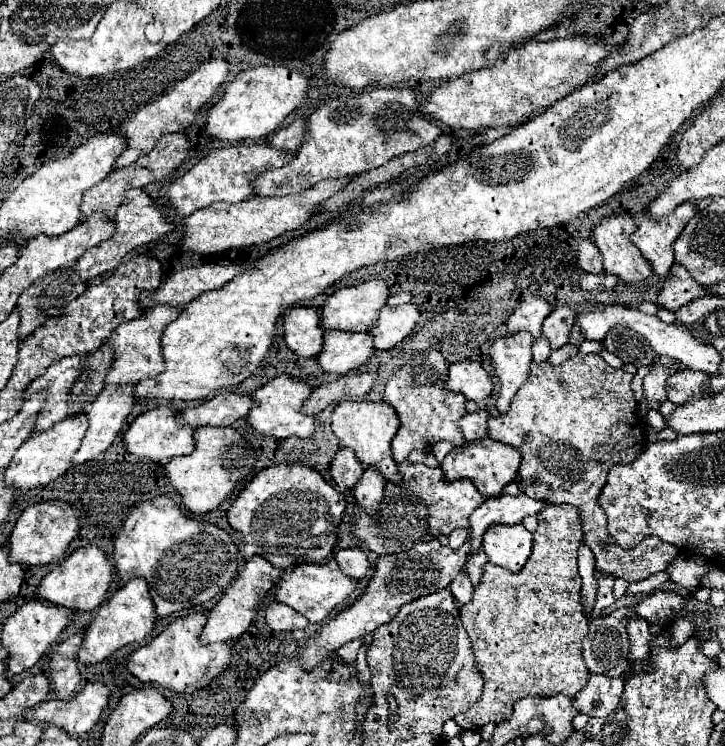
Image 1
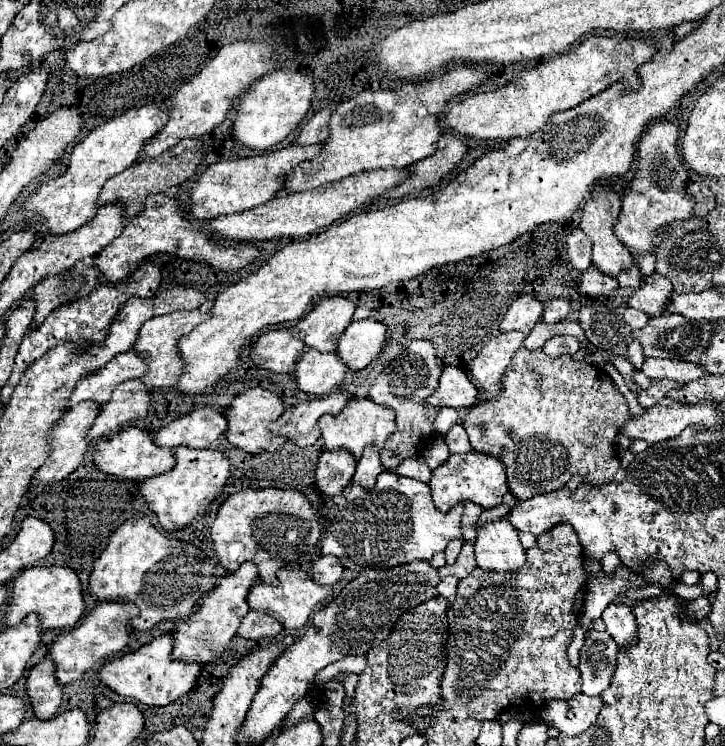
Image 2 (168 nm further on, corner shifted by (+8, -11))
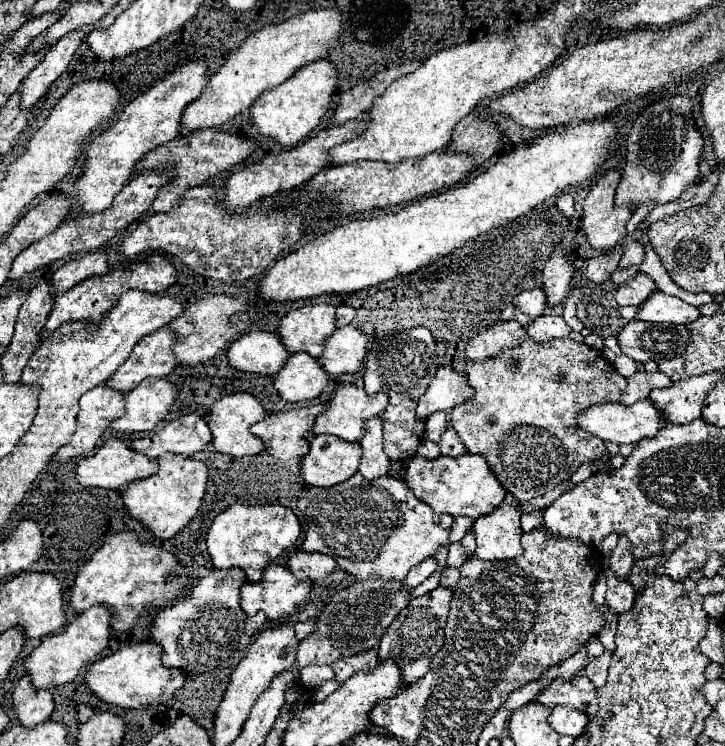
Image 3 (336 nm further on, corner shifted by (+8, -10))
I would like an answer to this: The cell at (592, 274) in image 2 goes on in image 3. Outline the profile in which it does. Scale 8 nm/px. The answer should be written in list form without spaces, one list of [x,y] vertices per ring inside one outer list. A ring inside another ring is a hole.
[[[616,247],[610,255],[596,255],[588,261],[588,267],[586,267],[586,277],[594,283],[606,283],[610,281],[612,273],[618,269],[618,261],[620,261],[620,255],[622,255],[622,249]]]

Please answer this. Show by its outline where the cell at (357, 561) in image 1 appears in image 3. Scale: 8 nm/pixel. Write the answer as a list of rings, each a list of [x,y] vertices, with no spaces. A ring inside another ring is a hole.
[[[298,551],[296,555],[290,557],[288,567],[290,567],[290,571],[294,571],[294,575],[298,579],[314,581],[314,579],[328,577],[336,569],[336,563],[334,563],[334,559],[330,555]]]

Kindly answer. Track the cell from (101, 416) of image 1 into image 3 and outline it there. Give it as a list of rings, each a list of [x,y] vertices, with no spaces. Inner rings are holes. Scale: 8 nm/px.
[[[146,379],[136,389],[124,395],[126,411],[120,419],[110,423],[112,431],[134,433],[150,431],[170,411],[178,389],[166,379]]]

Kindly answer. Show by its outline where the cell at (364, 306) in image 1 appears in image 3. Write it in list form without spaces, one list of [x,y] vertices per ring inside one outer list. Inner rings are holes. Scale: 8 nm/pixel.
[[[306,305],[286,313],[280,321],[278,335],[288,351],[298,353],[306,351],[314,357],[320,357],[326,345],[326,339],[336,329],[336,307],[334,305]]]

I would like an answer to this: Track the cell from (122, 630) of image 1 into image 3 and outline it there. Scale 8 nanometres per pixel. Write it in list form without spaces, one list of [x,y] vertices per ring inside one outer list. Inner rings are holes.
[[[90,607],[88,611],[76,615],[76,619],[62,633],[42,639],[42,643],[26,659],[26,671],[30,673],[32,685],[36,689],[54,689],[58,685],[74,681],[76,675],[108,647],[112,633],[110,619],[112,615],[106,607]]]

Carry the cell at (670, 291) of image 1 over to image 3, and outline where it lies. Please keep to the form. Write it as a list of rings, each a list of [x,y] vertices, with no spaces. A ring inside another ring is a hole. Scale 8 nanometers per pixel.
[[[638,273],[626,285],[618,287],[616,301],[618,301],[618,305],[640,307],[646,301],[646,297],[650,297],[654,291],[656,291],[656,281],[646,273]]]

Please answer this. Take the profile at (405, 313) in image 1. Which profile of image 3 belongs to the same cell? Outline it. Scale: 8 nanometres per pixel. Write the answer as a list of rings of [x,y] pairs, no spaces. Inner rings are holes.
[[[354,325],[338,327],[326,343],[324,355],[318,359],[330,375],[358,373],[364,365],[368,337]]]

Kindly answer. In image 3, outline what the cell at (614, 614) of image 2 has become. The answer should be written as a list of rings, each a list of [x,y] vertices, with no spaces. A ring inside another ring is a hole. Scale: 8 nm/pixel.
[[[606,571],[606,585],[606,605],[612,609],[612,613],[622,615],[624,611],[630,611],[630,607],[634,605],[634,589],[630,587],[630,583],[614,577],[612,571]]]

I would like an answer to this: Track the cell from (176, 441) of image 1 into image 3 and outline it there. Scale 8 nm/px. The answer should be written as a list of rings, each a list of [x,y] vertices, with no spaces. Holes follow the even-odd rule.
[[[110,437],[96,455],[92,457],[84,457],[78,467],[76,467],[76,477],[82,485],[86,487],[104,487],[104,489],[120,489],[122,485],[136,481],[136,479],[144,479],[158,473],[158,463],[148,459],[142,453],[136,453],[126,441]]]

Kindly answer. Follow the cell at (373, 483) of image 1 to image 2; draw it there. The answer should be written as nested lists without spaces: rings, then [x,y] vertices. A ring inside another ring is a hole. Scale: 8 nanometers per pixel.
[[[374,444],[366,446],[360,460],[358,460],[358,466],[356,466],[356,472],[354,472],[354,482],[366,486],[366,488],[372,488],[374,482],[376,482],[376,476],[382,474],[384,468],[380,464],[380,456],[378,456],[378,448]]]

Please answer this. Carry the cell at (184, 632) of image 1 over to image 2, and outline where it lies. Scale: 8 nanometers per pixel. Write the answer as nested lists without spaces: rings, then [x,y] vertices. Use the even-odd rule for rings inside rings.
[[[170,634],[154,638],[150,644],[140,646],[136,652],[128,652],[108,664],[98,668],[98,676],[102,684],[114,690],[120,696],[128,696],[146,706],[166,706],[176,698],[190,692],[196,686],[196,678],[200,674],[198,664],[186,664],[180,660],[172,660],[172,642]]]

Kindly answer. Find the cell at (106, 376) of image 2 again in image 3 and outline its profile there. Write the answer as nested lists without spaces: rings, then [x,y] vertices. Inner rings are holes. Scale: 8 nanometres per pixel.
[[[166,327],[146,335],[106,383],[118,393],[128,393],[148,377],[166,377],[176,367],[172,343],[174,335]]]

